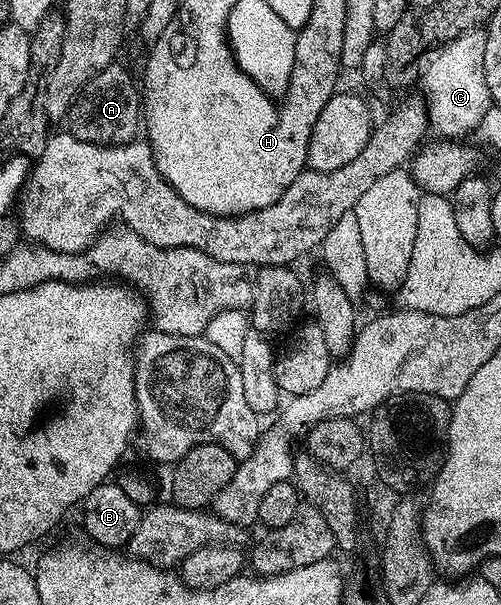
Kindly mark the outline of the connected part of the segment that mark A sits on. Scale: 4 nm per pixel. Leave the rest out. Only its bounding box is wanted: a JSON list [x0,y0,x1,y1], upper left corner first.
[67,61,143,147]

